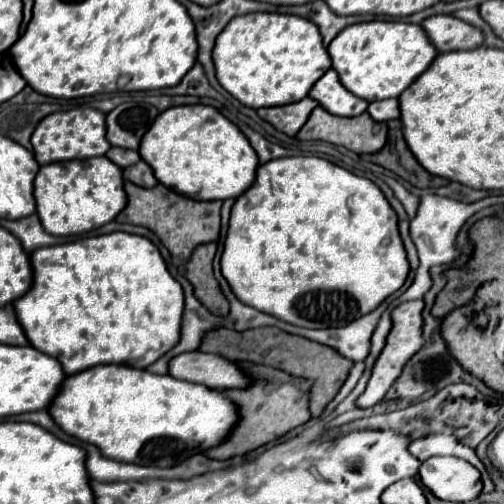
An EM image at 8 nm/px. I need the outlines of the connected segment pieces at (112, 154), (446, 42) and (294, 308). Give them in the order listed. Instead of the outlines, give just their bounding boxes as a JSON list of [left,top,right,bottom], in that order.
[[107,147,141,169],[421,15,483,53],[221,157,409,329]]

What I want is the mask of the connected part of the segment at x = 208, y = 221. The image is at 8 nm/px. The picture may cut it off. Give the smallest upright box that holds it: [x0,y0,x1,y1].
[119,181,223,267]

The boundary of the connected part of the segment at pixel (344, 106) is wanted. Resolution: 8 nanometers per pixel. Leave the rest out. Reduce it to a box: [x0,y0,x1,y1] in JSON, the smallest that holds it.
[309,69,367,117]

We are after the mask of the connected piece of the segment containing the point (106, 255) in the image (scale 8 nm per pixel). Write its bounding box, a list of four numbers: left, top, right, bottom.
[13,231,185,375]

